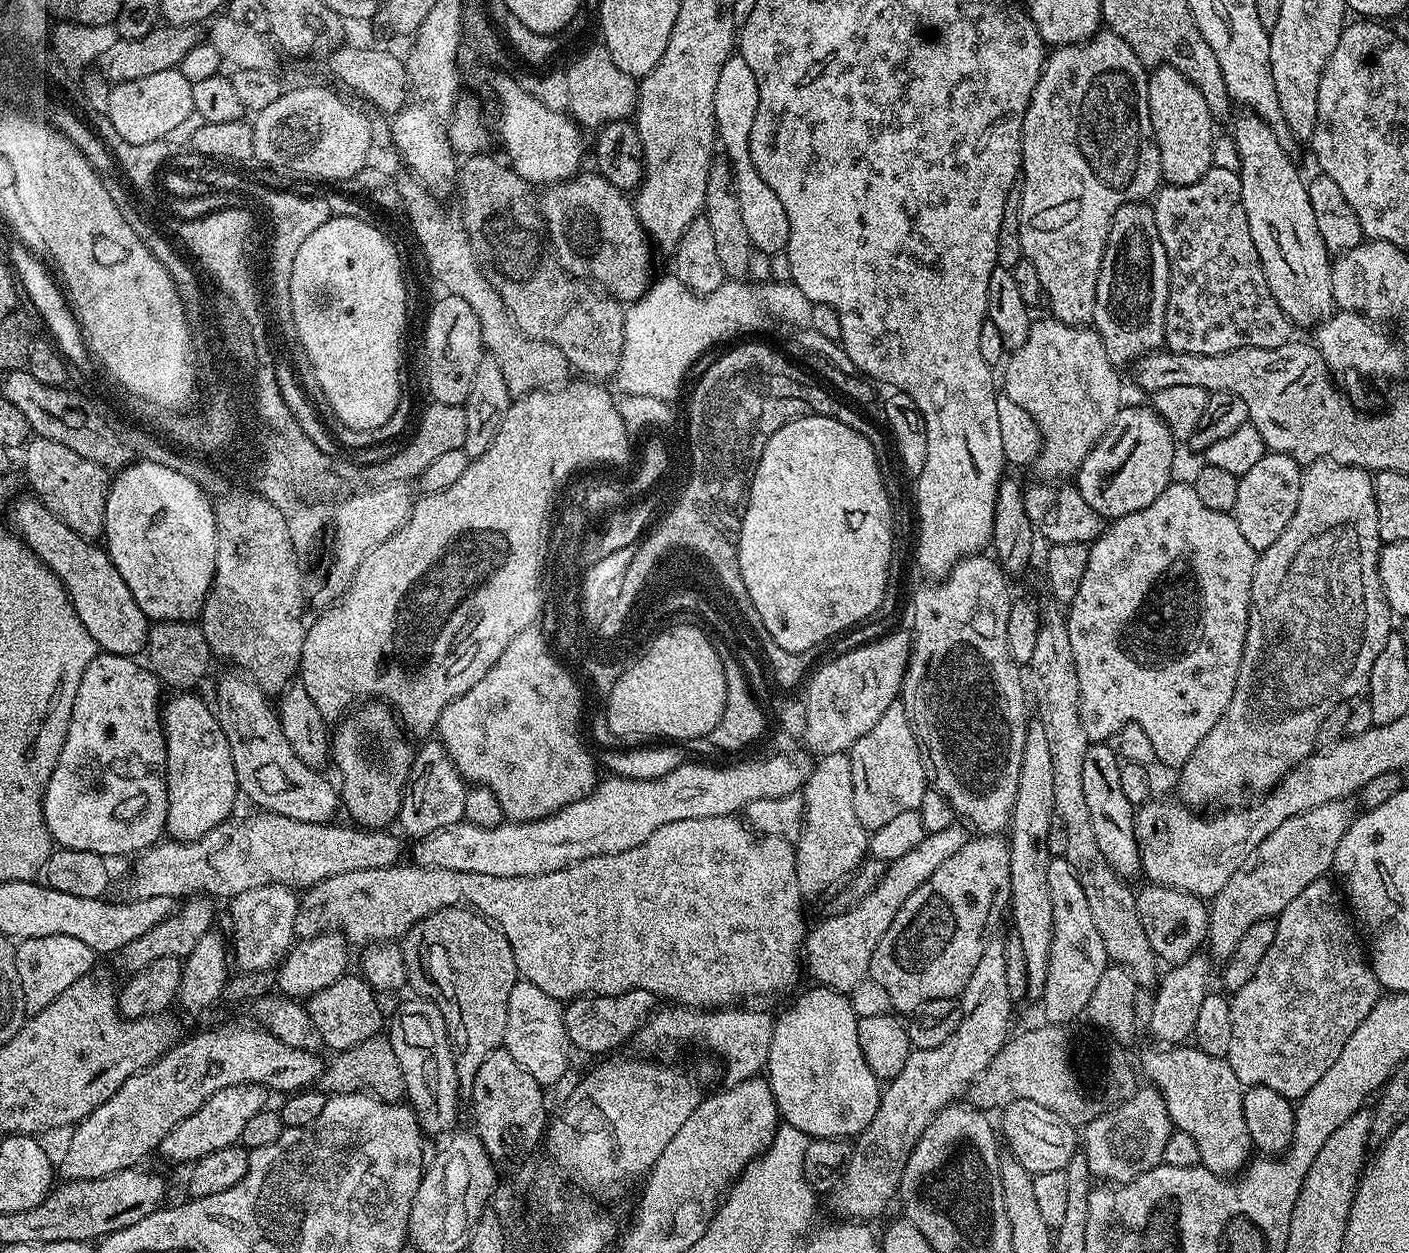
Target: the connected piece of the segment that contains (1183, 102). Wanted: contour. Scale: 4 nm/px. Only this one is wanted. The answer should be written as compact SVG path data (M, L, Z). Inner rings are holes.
M1161 64L1159 68L1148 72L1148 105L1160 155L1161 177L1168 184L1178 186L1190 186L1190 182L1198 182L1198 178L1213 168L1214 121L1210 106L1206 106L1206 98L1202 98L1202 90L1198 90L1198 86L1194 86L1186 74L1174 70L1174 66Z

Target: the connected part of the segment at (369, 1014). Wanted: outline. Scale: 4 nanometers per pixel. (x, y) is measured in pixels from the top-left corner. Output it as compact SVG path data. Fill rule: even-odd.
M345 974L340 980L332 984L326 984L324 988L313 991L306 1000L306 1007L310 1016L310 1022L318 1030L321 1041L325 1045L332 1047L333 1053L344 1052L350 1046L356 1046L358 1042L364 1042L366 1038L381 1035L382 1028L380 1023L383 1022L384 1016L380 1013L380 1004L377 993L364 981L364 977L359 974Z

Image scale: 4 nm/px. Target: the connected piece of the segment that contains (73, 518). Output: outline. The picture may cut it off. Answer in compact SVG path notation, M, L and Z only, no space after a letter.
M41 436L29 439L23 445L24 472L23 479L33 488L35 499L41 500L70 530L74 530L82 538L93 542L104 535L104 511L108 497L109 473L101 464L90 462L90 458L82 458L82 454L74 454L70 446L62 446L62 442L47 440Z

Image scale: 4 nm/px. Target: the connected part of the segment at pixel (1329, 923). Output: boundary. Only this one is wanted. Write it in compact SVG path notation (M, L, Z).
M1328 878L1310 882L1310 886L1306 886L1306 890L1302 890L1302 894L1298 894L1298 898L1275 917L1274 943L1270 950L1266 950L1258 974L1254 974L1254 978L1250 978L1250 982L1246 982L1246 986L1235 992L1230 1000L1231 1037L1226 1057L1229 1066L1234 1074L1238 1074L1241 1084L1249 1088L1270 1086L1270 1090L1278 1090L1278 1094L1293 1102L1299 1102L1310 1086L1314 1086L1314 1082L1334 1066L1350 1034L1358 1030L1362 1018L1374 1010L1382 995L1369 957L1361 947L1361 937L1359 940L1352 929L1353 917L1337 885L1333 884Z

